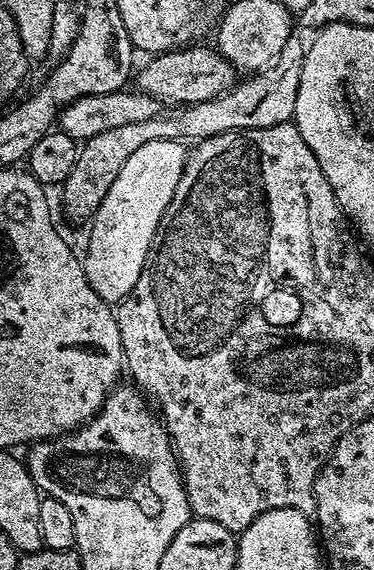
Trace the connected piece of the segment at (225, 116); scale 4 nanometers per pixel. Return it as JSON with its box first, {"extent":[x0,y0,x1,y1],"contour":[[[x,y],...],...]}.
{"extent":[60,21,314,218],"contour":[[[298,21],[287,44],[283,44],[283,52],[279,52],[271,68],[242,77],[230,90],[216,94],[214,98],[188,103],[182,109],[185,110],[182,114],[160,112],[153,119],[111,128],[110,131],[101,132],[97,136],[86,139],[78,151],[71,176],[61,185],[60,193],[62,192],[66,214],[71,218],[92,217],[93,211],[102,202],[107,189],[111,188],[111,184],[119,174],[119,169],[123,168],[128,157],[132,156],[143,144],[148,144],[150,140],[171,140],[172,138],[204,140],[214,138],[215,135],[228,130],[258,130],[271,128],[275,124],[293,122],[295,100],[299,96],[299,76],[303,57],[301,38],[312,39],[314,33],[310,26]]]}

